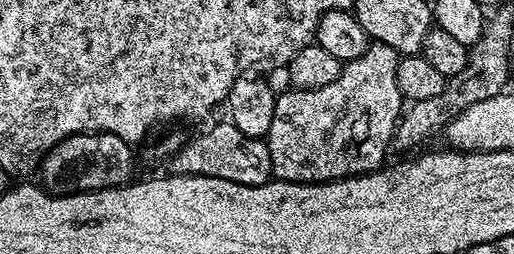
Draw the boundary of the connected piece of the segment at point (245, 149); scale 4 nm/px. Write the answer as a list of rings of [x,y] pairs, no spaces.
[[[232,122],[217,124],[202,136],[182,143],[172,153],[168,171],[175,176],[214,176],[227,178],[227,182],[239,182],[243,186],[266,184],[273,176],[269,145],[264,139],[247,138]]]

